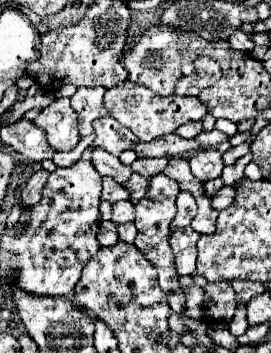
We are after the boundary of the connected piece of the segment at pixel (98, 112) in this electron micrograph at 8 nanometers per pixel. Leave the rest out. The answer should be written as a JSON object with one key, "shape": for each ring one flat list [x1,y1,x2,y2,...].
{"shape":[[77,88,77,92,71,96,71,108,79,116,79,134,89,136,93,134,93,120,107,116,105,104,103,104,103,88]]}

